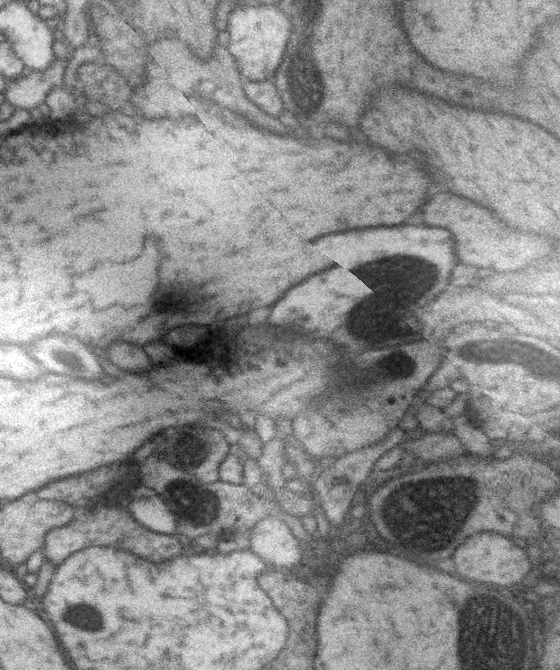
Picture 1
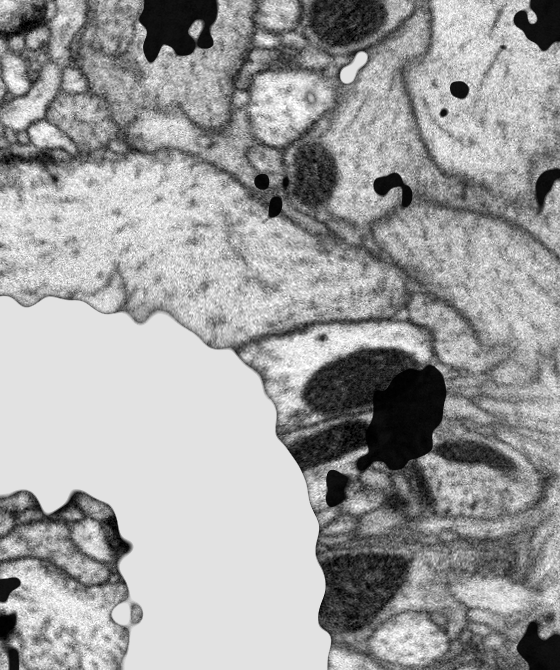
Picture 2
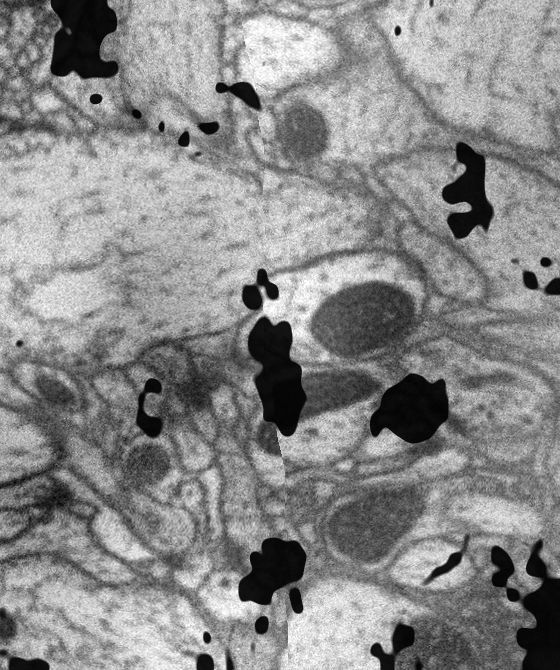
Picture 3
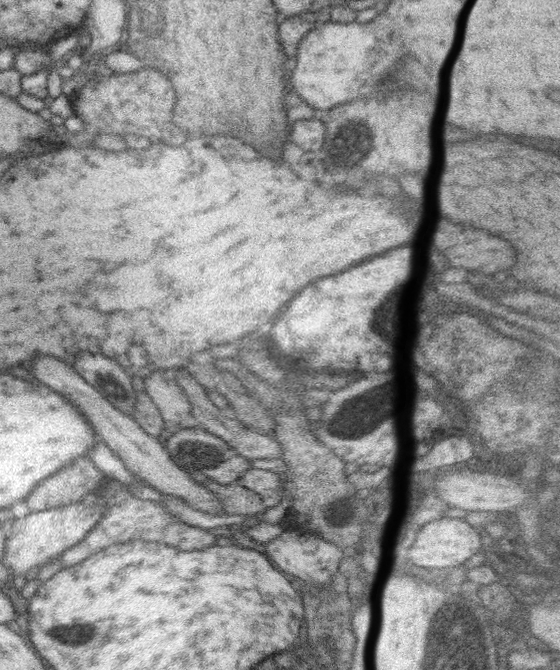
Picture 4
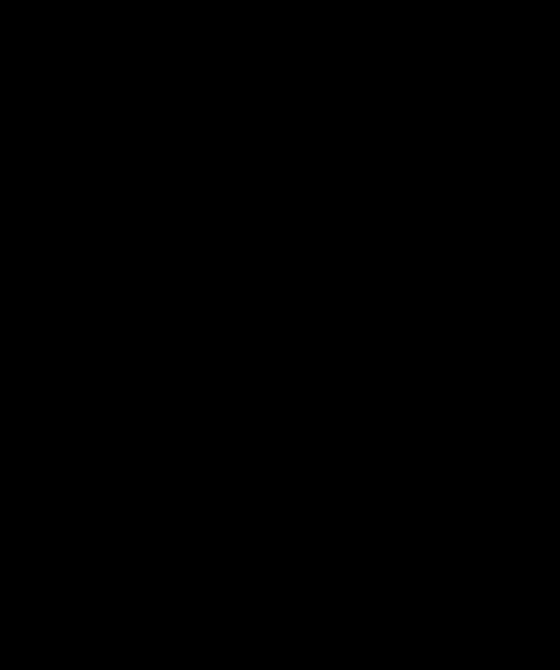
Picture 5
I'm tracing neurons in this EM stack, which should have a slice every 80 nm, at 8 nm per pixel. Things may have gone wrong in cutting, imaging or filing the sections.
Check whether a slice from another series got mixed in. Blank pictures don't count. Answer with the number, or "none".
none

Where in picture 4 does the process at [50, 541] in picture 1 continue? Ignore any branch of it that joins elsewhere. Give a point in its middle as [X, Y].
[130, 520]

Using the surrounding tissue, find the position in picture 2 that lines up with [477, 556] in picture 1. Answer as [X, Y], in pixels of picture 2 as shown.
[403, 637]

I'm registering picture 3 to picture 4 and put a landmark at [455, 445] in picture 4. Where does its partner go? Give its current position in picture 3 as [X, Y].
[448, 458]

